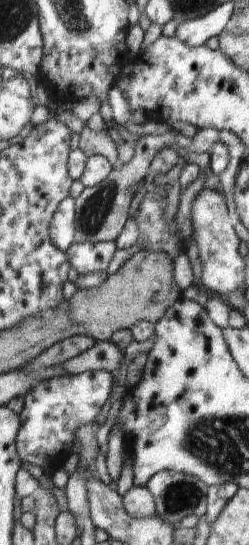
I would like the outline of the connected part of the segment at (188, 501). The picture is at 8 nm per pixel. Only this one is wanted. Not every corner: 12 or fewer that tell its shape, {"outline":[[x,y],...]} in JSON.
{"outline":[[158,471],[146,488],[158,516],[178,528],[206,514],[208,487],[191,474]]}

